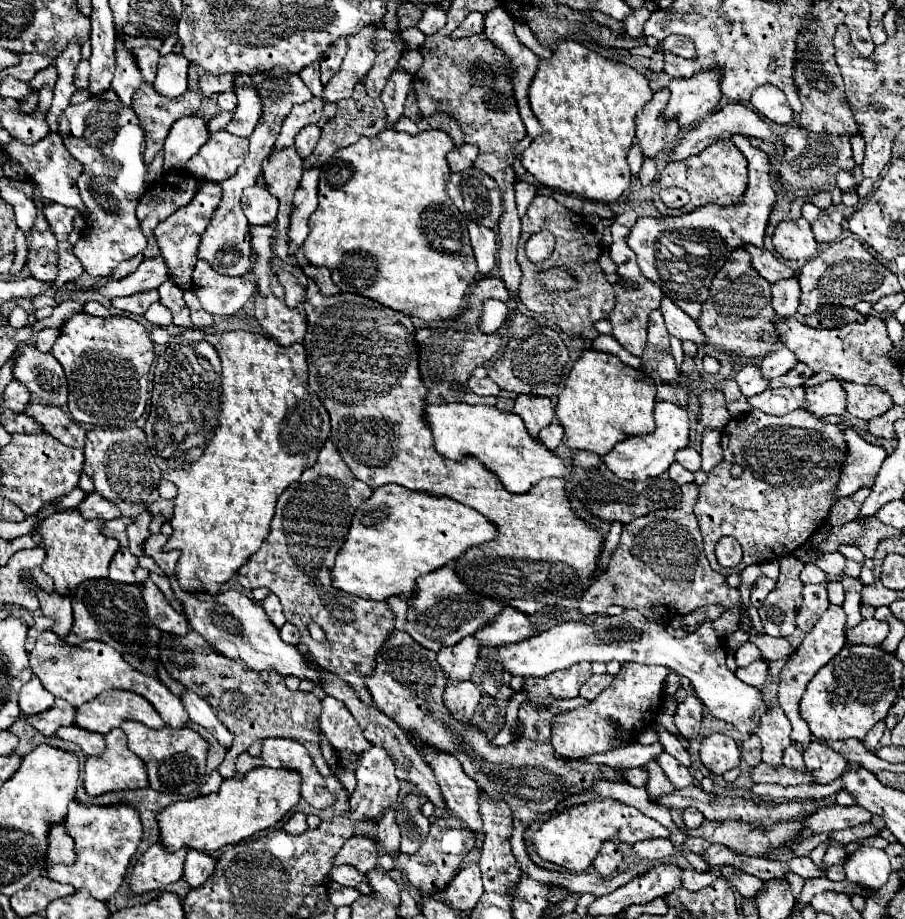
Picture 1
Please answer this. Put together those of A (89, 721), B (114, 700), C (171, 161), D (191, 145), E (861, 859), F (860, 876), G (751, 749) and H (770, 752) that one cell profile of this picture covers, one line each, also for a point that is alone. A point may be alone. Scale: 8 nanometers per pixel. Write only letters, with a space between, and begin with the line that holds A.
A B
C D
E F
G
H

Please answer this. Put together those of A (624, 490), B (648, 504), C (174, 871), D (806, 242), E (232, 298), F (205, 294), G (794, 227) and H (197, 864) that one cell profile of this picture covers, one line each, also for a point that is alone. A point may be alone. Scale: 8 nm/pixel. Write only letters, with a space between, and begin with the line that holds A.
A B
C
D G
E F
H

